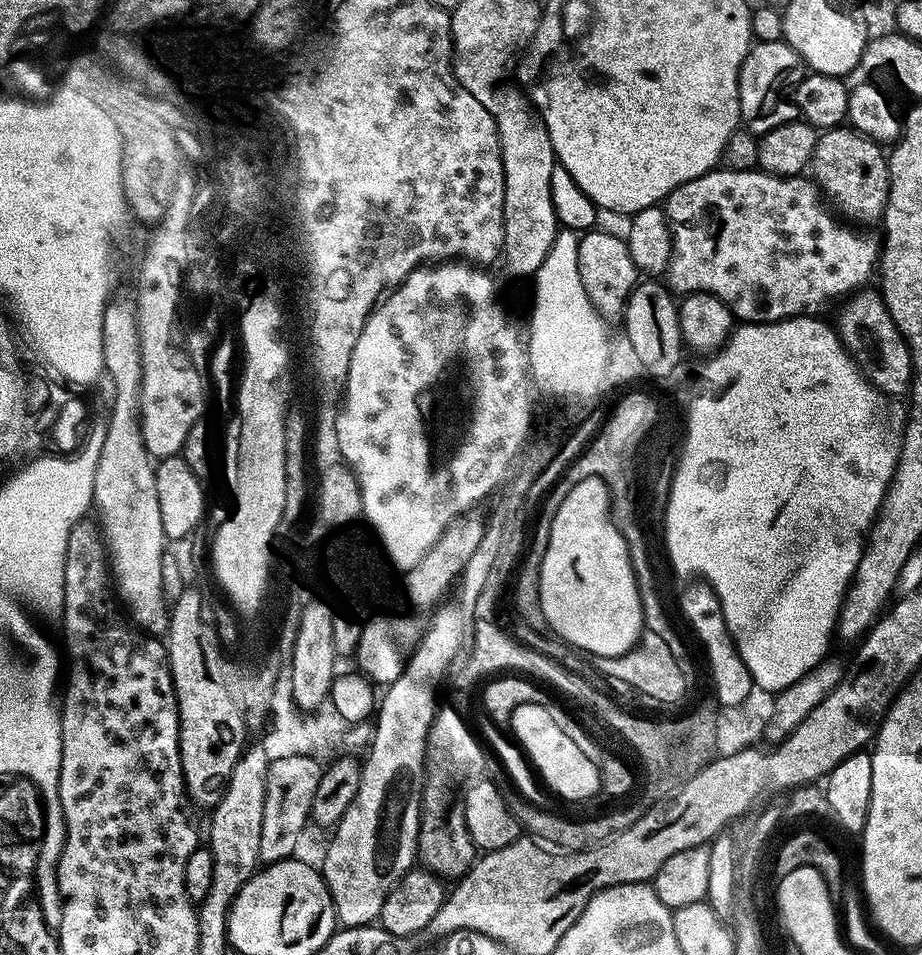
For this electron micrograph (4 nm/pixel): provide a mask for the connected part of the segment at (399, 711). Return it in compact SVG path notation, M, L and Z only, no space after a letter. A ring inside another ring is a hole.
M469 571L451 599L435 613L437 616L432 625L427 625L424 638L412 653L402 678L391 684L385 691L388 693L384 701L379 701L376 732L374 728L367 753L368 764L366 760L367 771L371 774L365 775L358 798L354 798L350 810L335 829L336 837L322 863L323 878L332 891L336 914L344 928L375 925L382 914L382 906L386 906L386 898L417 867L420 799L428 746L424 728L430 731L435 721L438 711L436 695L440 692L444 675L459 658L464 643L473 637L478 622L475 606L484 586L476 579L477 576Z

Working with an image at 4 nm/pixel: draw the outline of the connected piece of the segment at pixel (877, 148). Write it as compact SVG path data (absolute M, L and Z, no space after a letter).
M853 126L829 128L819 137L817 149L814 150L810 165L810 176L821 192L824 193L827 203L841 217L849 216L849 218L844 218L849 221L861 220L864 224L880 224L885 219L892 190L892 179L888 169L888 156L883 150L885 149L880 142L872 140L864 133L860 133Z

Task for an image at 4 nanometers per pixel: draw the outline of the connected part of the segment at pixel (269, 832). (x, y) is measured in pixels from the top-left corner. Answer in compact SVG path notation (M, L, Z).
M300 756L274 761L269 766L266 786L265 817L262 823L261 861L265 865L293 859L304 840L304 831L310 828L314 794L322 782L325 765L315 756Z

